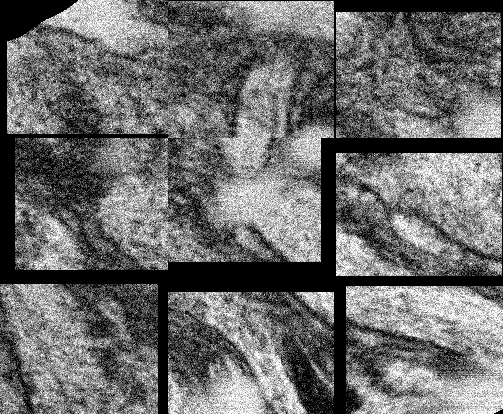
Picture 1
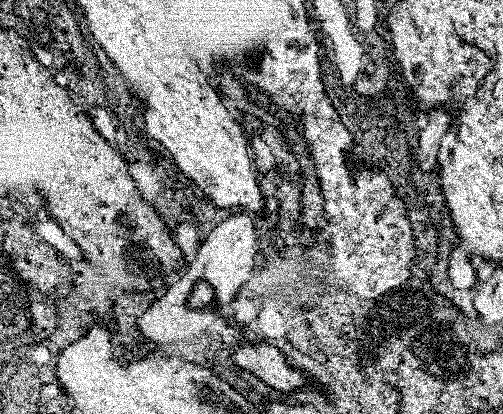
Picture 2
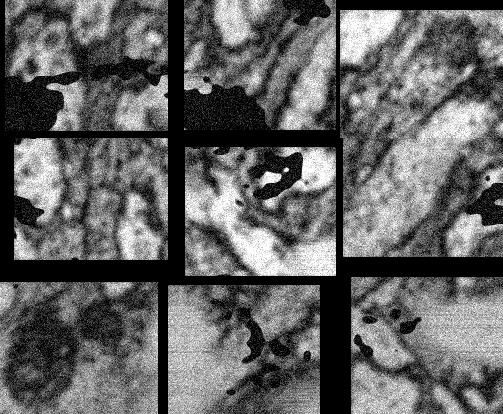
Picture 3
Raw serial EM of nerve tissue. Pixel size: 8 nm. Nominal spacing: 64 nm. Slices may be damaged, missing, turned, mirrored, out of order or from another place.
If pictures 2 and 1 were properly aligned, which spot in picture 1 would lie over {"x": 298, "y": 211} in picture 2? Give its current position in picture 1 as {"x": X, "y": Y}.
{"x": 199, "y": 216}

